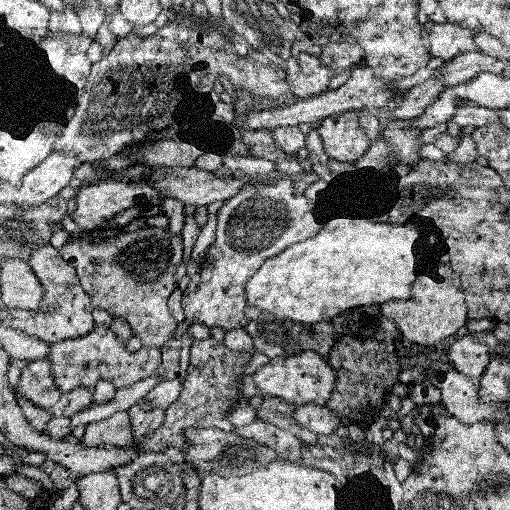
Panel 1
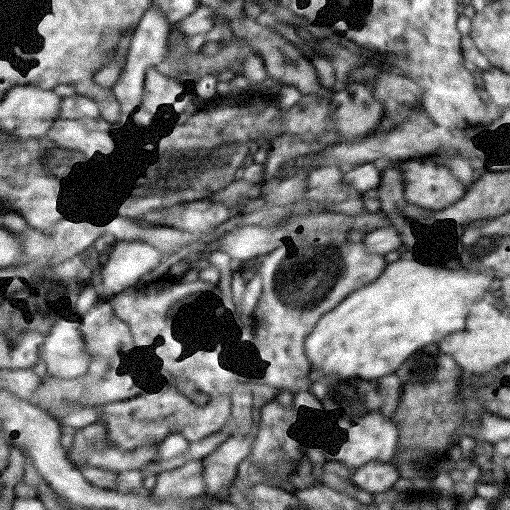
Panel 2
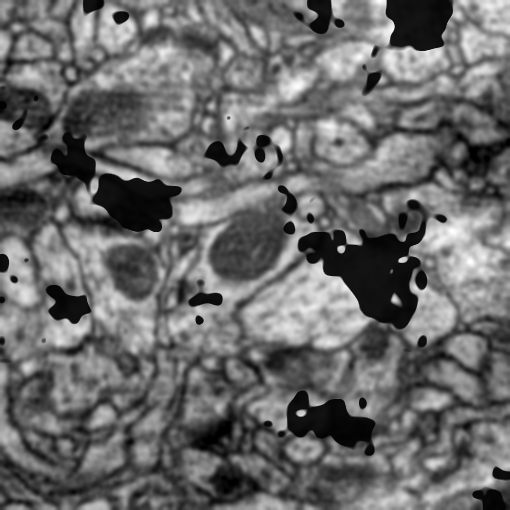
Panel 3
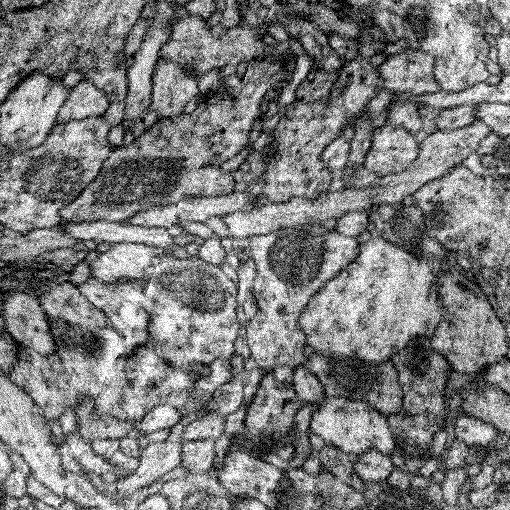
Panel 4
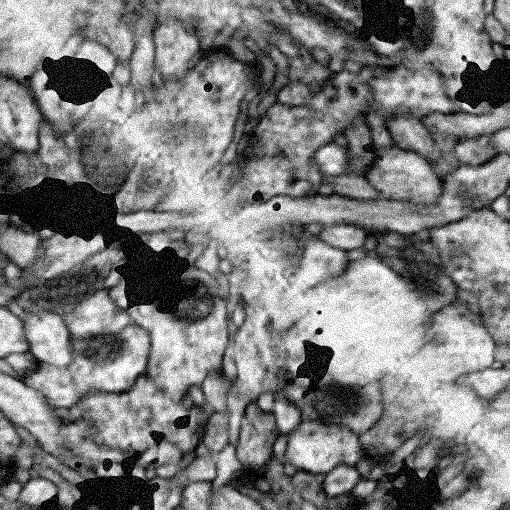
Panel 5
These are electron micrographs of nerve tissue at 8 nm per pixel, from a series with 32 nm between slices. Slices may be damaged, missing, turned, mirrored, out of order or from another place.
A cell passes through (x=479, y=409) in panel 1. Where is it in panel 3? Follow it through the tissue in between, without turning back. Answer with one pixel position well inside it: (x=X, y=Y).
(x=469, y=388)

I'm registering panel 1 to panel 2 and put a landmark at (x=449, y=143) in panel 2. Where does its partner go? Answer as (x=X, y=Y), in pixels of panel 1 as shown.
(x=359, y=99)

